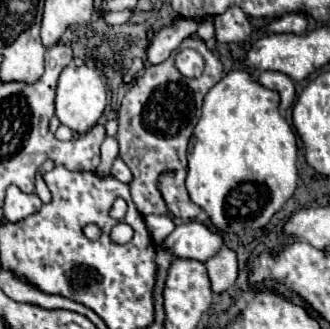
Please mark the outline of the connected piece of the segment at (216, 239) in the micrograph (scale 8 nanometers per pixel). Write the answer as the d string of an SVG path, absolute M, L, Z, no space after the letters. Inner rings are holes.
M191 220L191 222L179 224L165 238L163 246L171 248L175 258L195 258L205 262L221 250L223 238L217 230L211 230L205 224Z

